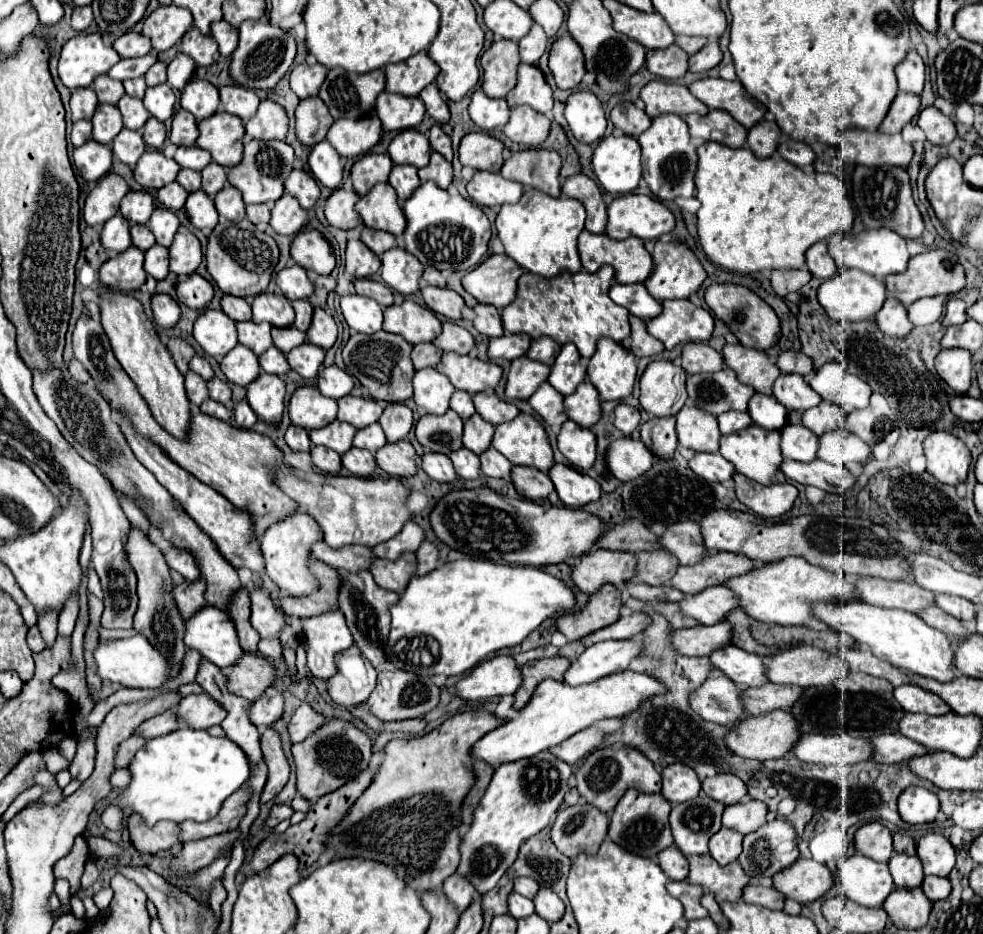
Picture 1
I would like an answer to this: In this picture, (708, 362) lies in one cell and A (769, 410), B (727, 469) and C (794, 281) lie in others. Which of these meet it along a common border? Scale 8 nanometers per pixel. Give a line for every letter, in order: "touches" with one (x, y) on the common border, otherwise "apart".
A: apart
B: apart
C: apart

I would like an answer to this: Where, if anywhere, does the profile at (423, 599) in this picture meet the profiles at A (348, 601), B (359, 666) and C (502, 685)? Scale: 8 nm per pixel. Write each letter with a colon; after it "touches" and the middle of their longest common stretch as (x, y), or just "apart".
A: touches (390, 623)
B: apart
C: touches (485, 659)

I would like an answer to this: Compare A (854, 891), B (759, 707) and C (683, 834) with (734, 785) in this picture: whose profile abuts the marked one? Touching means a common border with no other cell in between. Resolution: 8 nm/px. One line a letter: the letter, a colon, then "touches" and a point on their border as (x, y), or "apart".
A: apart
B: apart
C: touches (713, 798)

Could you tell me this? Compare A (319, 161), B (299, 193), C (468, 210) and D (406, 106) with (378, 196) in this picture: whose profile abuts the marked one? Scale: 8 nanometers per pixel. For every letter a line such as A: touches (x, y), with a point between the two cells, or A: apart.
A: apart
B: apart
C: touches (405, 219)
D: apart

